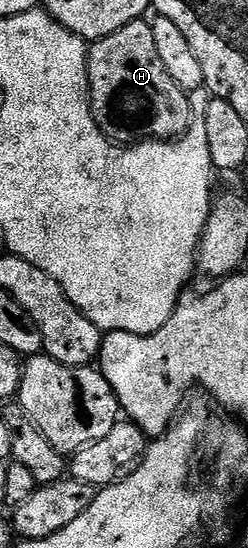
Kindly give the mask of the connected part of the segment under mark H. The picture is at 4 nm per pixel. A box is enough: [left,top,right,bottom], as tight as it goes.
[86,19,190,145]

